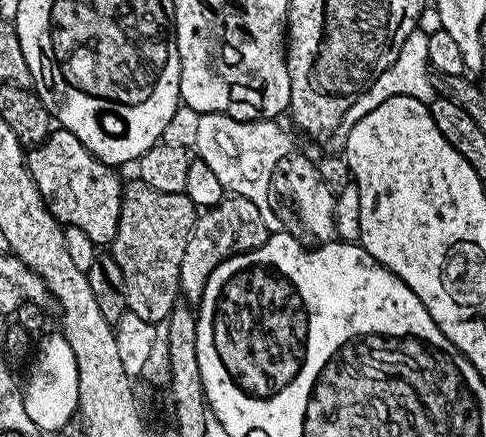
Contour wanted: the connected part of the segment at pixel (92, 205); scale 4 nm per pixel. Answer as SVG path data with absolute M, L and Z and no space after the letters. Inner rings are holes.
M61 127L51 128L50 134L26 153L26 166L59 225L78 227L97 247L113 246L124 181L114 174L117 172L111 166L95 159L72 131Z

